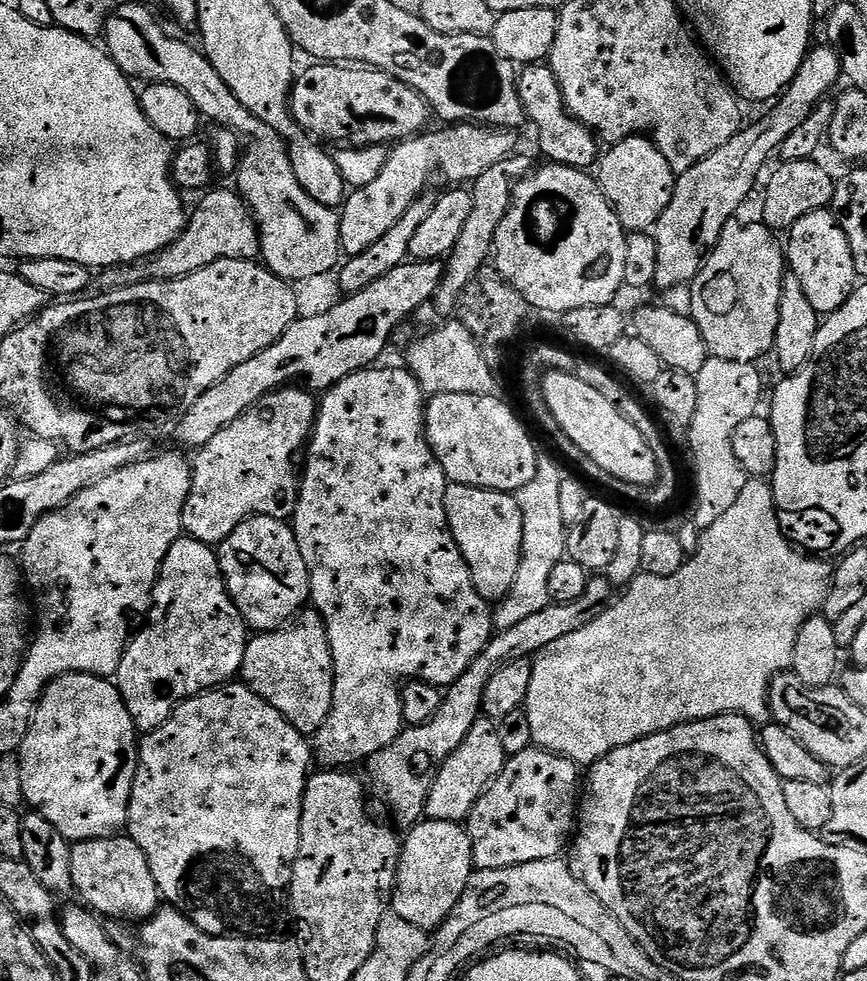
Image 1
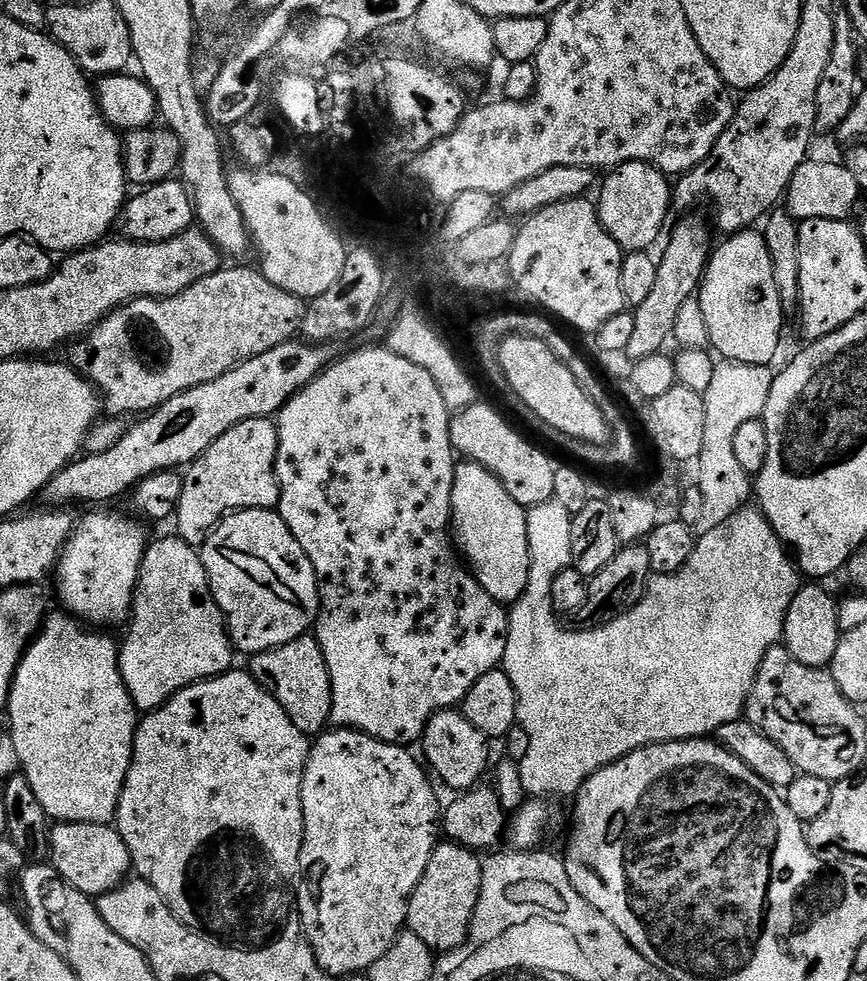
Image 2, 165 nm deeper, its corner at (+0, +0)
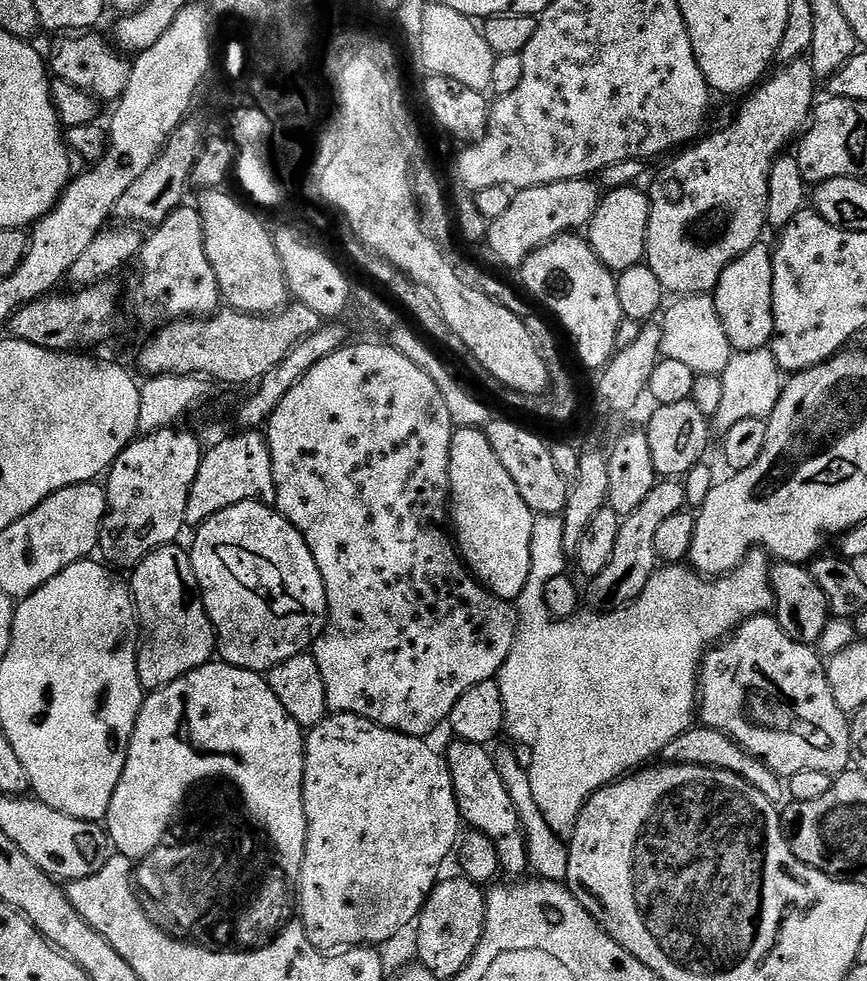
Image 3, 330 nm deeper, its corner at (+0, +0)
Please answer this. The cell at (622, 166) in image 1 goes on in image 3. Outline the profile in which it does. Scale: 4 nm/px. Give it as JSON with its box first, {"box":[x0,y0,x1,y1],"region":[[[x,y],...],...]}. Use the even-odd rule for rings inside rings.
{"box":[586,187,650,274],"region":[[[639,187],[614,188],[601,199],[600,205],[592,215],[592,221],[586,225],[586,239],[588,244],[598,254],[598,258],[611,272],[619,274],[630,270],[630,266],[641,263],[645,259],[646,238],[648,237],[648,223],[650,222],[650,196],[647,191],[639,192]]]}

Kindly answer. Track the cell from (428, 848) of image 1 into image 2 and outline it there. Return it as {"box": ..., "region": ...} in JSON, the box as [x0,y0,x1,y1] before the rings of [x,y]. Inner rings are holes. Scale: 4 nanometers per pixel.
{"box":[407,842,482,954],"region":[[[451,842],[437,843],[422,878],[408,899],[407,931],[413,932],[433,953],[443,954],[464,943],[482,886],[482,860],[473,849]]]}

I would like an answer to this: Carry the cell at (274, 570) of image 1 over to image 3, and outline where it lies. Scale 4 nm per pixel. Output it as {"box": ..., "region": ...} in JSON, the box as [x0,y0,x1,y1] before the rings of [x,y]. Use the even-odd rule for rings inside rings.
{"box":[190,500,328,674],"region":[[[254,500],[214,514],[195,532],[196,541],[190,547],[192,569],[200,583],[208,621],[216,634],[219,659],[236,668],[267,674],[290,658],[307,653],[324,632],[328,599],[322,574],[302,533],[275,507]]]}

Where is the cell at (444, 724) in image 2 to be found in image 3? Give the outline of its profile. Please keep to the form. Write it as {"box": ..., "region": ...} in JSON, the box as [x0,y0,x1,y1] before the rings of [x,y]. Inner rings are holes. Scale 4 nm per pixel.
{"box":[446,739,529,877],"region":[[[457,739],[451,743],[446,751],[446,759],[454,782],[461,821],[471,831],[480,832],[490,838],[490,842],[494,842],[500,870],[505,877],[523,877],[520,875],[529,871],[526,838],[520,828],[518,810],[514,810],[514,802],[510,802],[510,794],[506,794],[506,786],[502,786],[502,774],[498,774],[496,769],[495,755],[483,744],[471,744]]]}

